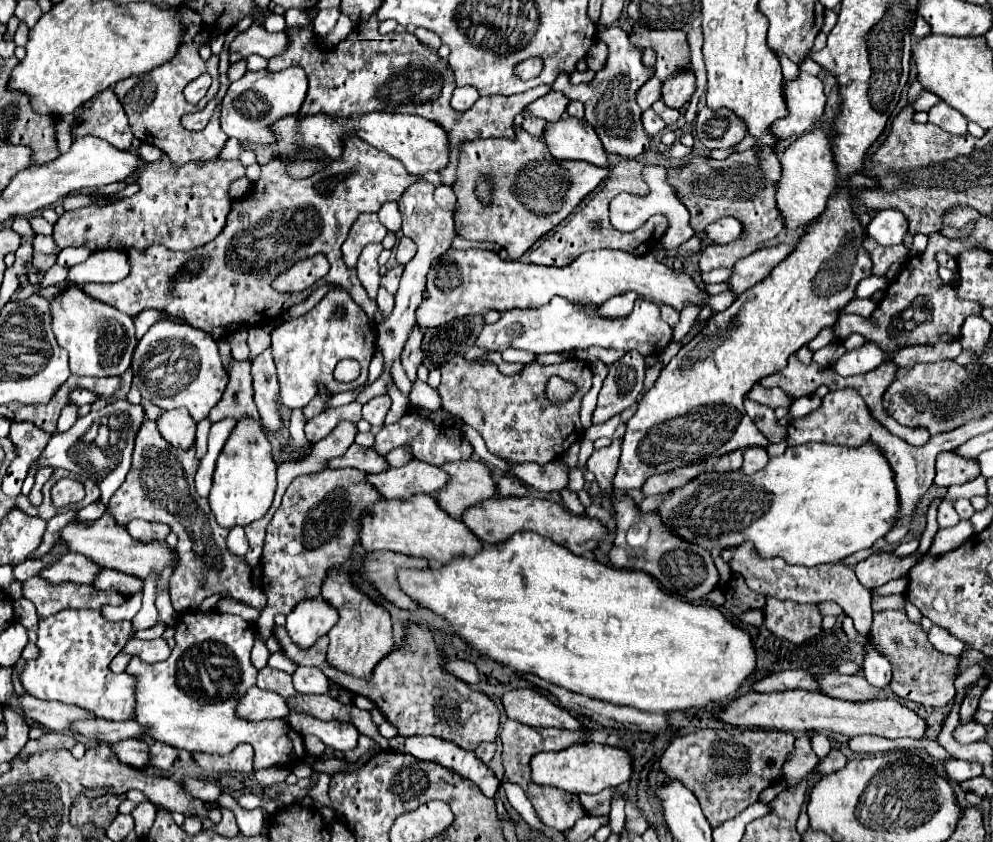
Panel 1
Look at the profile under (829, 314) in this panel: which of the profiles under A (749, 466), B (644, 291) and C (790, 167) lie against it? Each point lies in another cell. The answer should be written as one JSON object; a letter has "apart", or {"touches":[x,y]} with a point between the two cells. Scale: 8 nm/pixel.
{"A":{"touches":[754,446]},"B":{"touches":[727,308]},"C":{"touches":[827,200]}}

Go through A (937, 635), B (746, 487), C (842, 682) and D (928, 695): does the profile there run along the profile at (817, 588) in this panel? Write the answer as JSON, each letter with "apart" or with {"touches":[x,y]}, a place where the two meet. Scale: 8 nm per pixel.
{"A":"apart","B":{"touches":[782,557]},"C":"apart","D":{"touches":[871,625]}}

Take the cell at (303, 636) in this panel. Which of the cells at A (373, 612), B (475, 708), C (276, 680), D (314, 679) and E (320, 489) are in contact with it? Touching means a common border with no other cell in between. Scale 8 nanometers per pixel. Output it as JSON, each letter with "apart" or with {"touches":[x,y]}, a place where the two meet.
{"A":{"touches":[331,607]},"B":{"touches":[299,646]},"C":"apart","D":"apart","E":{"touches":[299,602]}}

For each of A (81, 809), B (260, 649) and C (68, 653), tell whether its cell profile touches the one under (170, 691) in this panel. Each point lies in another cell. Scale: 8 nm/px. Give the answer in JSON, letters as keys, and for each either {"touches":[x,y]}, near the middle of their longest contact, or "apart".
{"A":"apart","B":{"touches":[250,655]},"C":{"touches":[133,691]}}

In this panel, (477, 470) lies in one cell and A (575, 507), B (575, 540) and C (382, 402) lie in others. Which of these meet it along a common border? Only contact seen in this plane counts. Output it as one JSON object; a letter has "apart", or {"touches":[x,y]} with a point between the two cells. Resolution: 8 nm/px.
{"A":"apart","B":{"touches":[474,505]},"C":"apart"}

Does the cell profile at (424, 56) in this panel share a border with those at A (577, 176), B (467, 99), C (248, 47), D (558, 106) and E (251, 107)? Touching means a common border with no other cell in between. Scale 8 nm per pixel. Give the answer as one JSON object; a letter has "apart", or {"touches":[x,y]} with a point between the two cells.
{"A":{"touches":[494,137]},"B":{"touches":[455,109]},"C":{"touches":[285,48]},"D":{"touches":[535,98]},"E":{"touches":[305,73]}}

